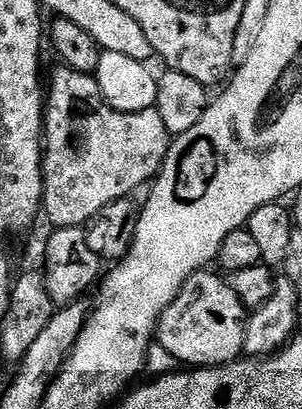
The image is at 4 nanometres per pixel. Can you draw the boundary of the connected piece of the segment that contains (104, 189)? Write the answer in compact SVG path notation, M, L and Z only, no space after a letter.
M60 65L52 75L52 91L46 95L44 132L42 134L42 166L44 168L43 214L48 215L53 228L84 227L106 205L131 196L138 185L155 180L160 166L168 155L170 136L165 122L156 112L139 111L122 113L115 111L102 97L95 74L78 73Z

